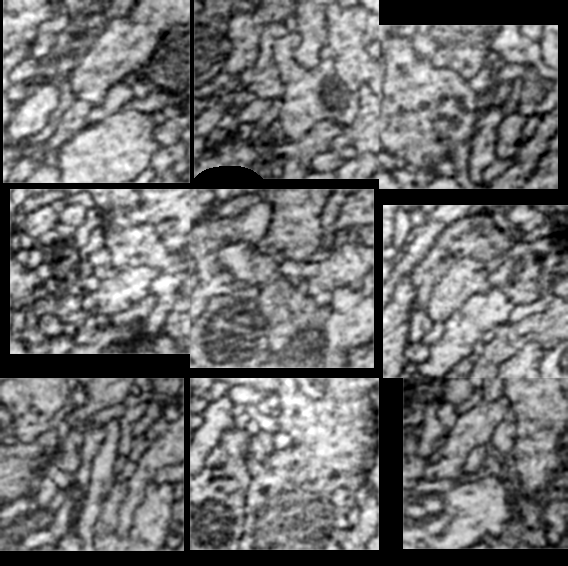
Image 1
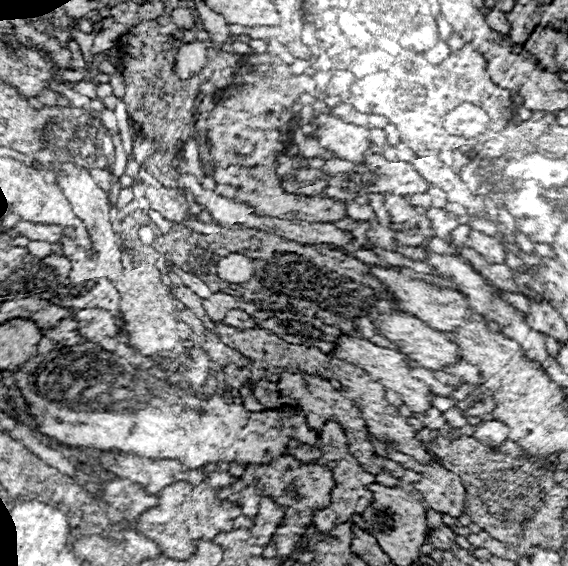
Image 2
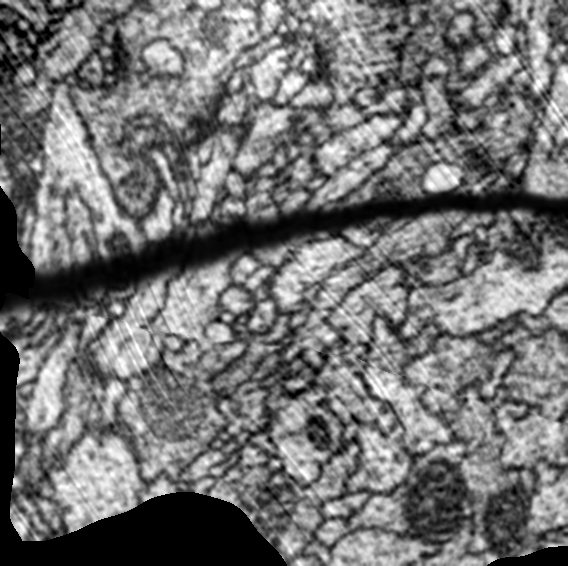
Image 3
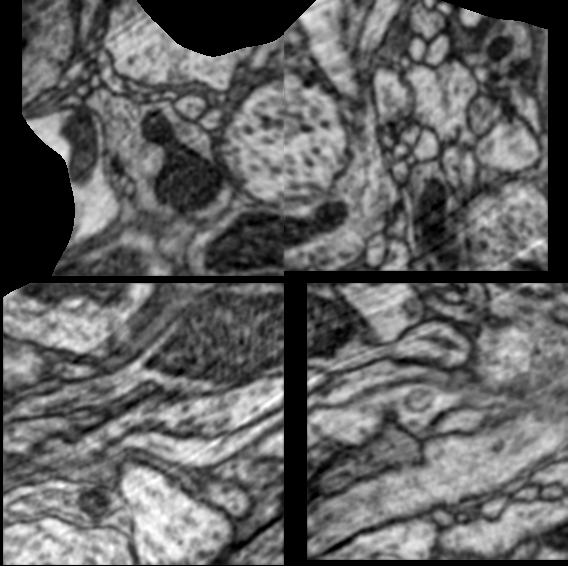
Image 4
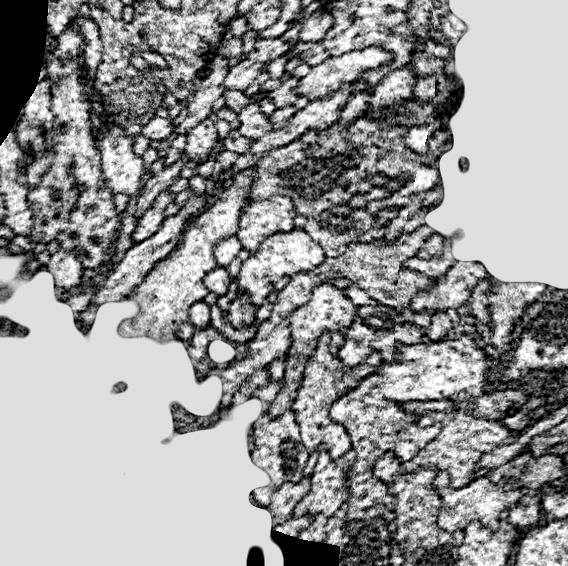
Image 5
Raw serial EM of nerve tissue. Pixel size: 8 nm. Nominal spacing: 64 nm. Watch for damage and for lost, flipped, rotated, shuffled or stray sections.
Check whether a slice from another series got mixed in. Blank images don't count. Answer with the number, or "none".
4

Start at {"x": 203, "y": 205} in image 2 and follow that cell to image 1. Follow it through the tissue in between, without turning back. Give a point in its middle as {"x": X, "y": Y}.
{"x": 114, "y": 296}

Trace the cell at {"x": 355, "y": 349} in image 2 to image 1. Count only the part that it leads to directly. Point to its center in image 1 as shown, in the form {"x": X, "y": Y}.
{"x": 478, "y": 315}

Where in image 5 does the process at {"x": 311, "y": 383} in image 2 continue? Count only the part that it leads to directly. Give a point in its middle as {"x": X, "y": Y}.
{"x": 330, "y": 309}

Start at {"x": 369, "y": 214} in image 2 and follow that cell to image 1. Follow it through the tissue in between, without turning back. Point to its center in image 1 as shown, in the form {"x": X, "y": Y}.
{"x": 70, "y": 312}

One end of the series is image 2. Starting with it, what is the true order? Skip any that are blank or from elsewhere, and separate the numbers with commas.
2, 3, 5, 1

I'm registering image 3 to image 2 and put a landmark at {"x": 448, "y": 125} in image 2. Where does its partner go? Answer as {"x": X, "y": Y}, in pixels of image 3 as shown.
{"x": 182, "y": 66}

